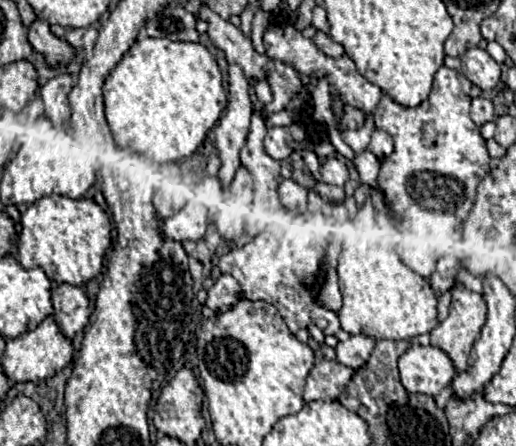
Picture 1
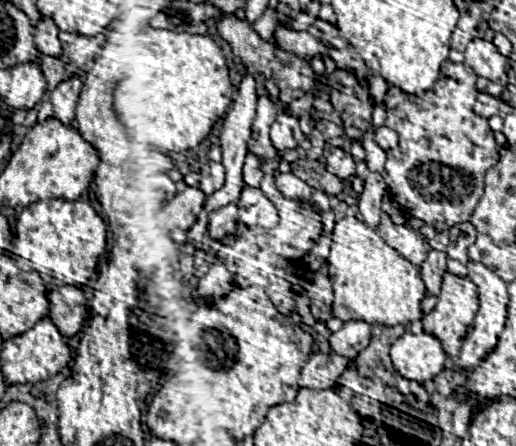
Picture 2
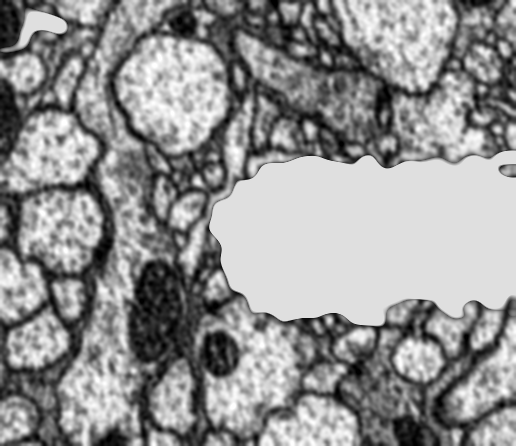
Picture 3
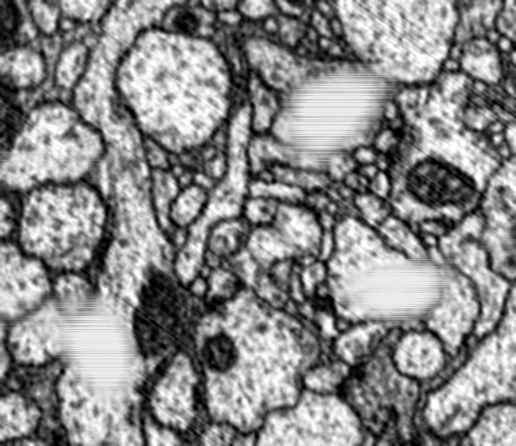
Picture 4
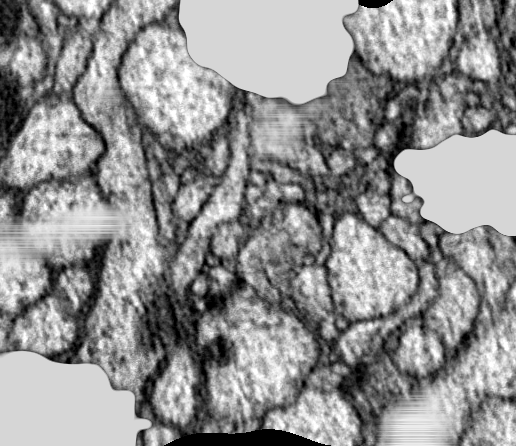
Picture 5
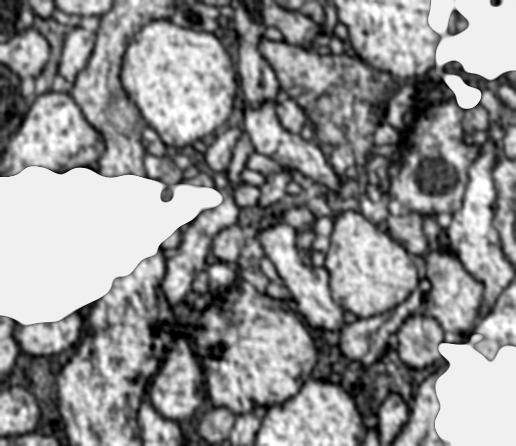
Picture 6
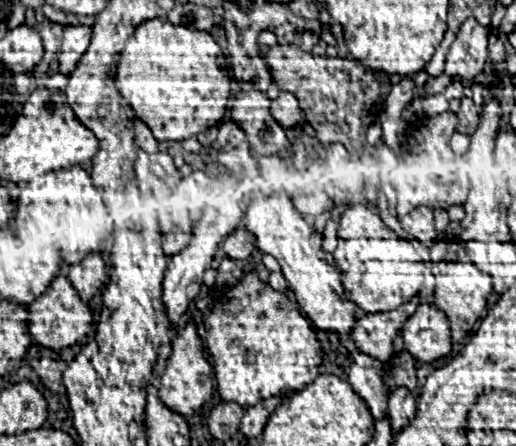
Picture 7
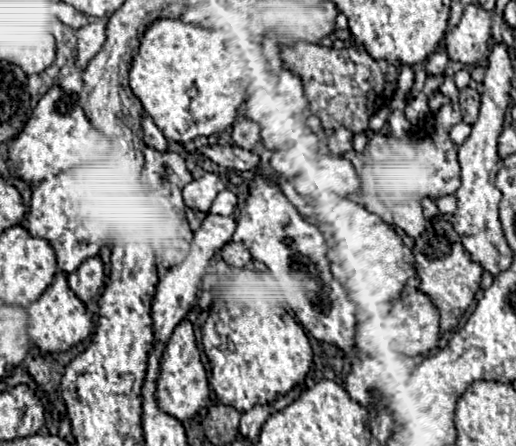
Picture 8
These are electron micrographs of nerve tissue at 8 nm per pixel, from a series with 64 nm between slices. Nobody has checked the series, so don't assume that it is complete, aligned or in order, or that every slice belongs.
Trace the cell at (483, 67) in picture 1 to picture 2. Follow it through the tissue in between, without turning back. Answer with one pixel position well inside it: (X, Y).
(488, 62)

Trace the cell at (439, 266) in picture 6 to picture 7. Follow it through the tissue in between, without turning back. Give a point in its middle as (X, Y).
(461, 292)

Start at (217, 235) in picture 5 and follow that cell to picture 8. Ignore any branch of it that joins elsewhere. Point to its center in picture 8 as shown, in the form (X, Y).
(237, 256)

